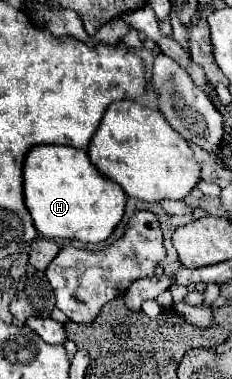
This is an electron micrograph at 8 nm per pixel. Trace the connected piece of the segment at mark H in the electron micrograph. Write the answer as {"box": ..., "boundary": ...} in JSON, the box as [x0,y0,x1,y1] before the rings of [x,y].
{"box":[23,145,127,243],"boundary":[[[33,145],[23,163],[23,195],[35,229],[49,239],[77,239],[81,243],[105,241],[125,211],[127,195],[105,179],[83,149],[65,145]]]}

